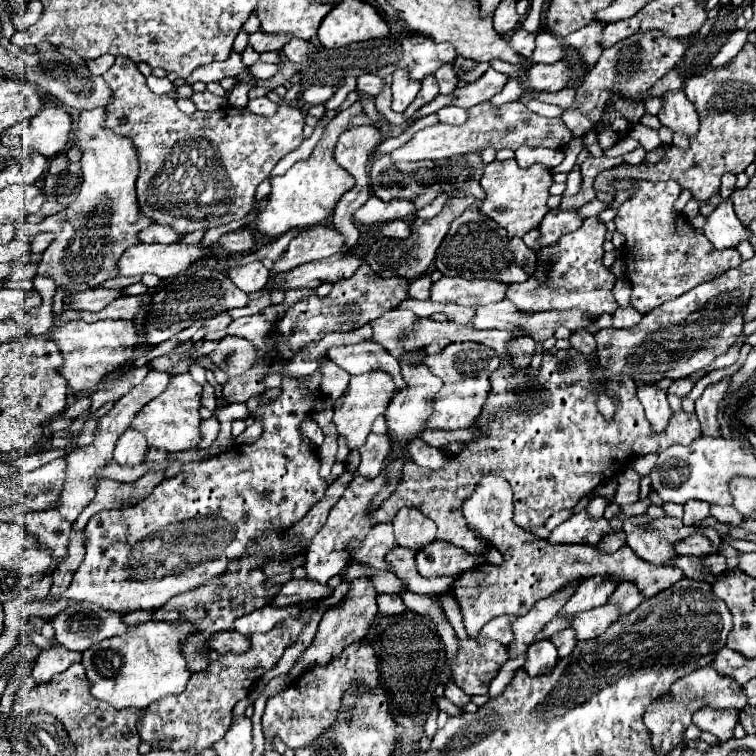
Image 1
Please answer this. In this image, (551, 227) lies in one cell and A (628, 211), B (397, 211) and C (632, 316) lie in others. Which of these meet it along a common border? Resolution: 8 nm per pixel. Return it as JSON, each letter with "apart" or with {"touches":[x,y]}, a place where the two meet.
{"A":"apart","B":"apart","C":"apart"}

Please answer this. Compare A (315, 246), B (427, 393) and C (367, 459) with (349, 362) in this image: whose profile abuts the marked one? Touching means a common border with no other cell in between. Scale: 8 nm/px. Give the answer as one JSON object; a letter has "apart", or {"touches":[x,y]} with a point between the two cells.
{"A":"apart","B":{"touches":[402,376]},"C":"apart"}

